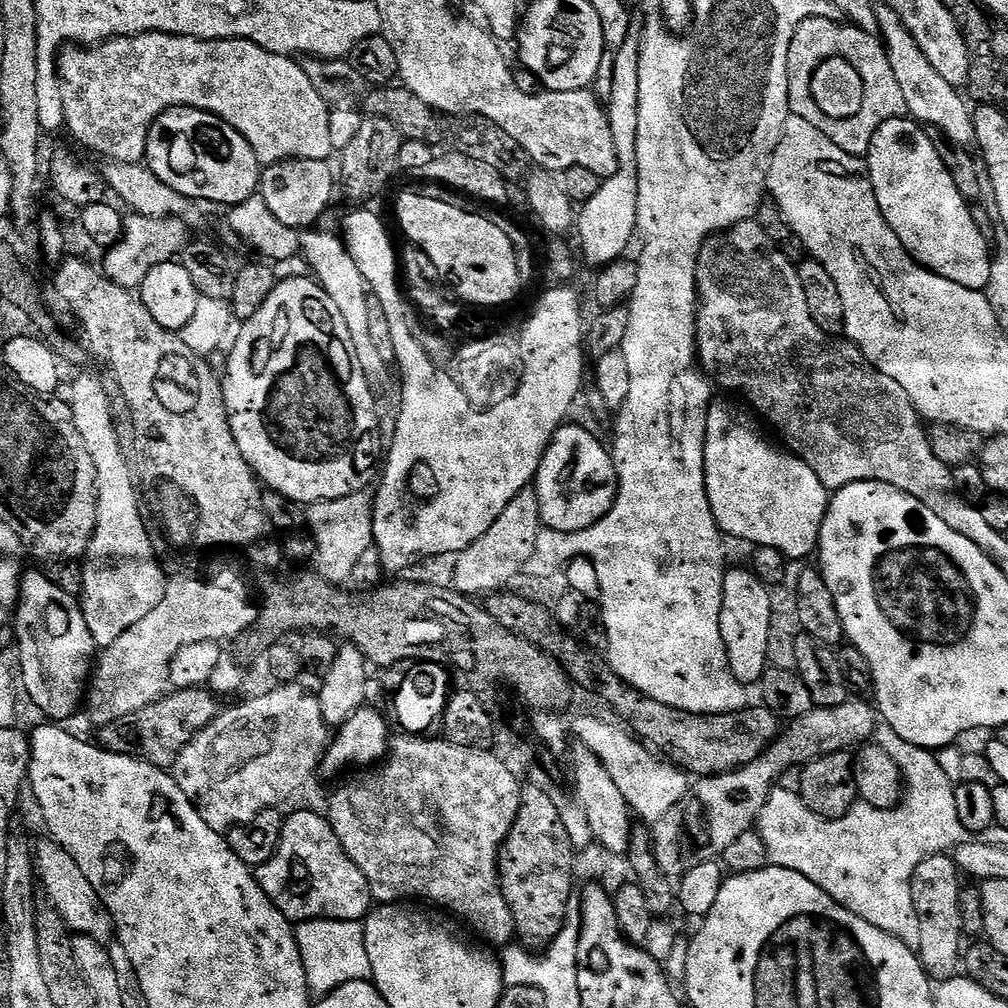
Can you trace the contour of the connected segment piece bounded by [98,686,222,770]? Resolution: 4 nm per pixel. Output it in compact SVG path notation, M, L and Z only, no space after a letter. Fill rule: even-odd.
M207 687L175 689L150 702L150 706L142 706L134 714L126 714L126 718L118 718L118 722L110 722L99 729L99 747L107 752L129 756L135 760L145 760L155 768L171 769L178 754L195 738L210 722L220 715L221 705L216 705L214 697L208 693Z

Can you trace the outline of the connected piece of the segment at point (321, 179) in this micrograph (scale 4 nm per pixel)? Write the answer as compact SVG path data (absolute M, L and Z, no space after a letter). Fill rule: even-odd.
M286 160L271 164L263 169L259 195L263 196L266 206L270 206L270 214L278 218L278 222L297 230L308 230L320 220L320 215L332 204L332 176L334 180L334 168L332 172L331 163L328 160L310 161L310 160Z

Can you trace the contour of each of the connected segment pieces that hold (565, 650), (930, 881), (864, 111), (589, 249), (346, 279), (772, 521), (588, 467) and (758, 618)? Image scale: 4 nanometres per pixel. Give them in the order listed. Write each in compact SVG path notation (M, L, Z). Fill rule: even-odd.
M501 590L487 597L486 609L506 630L512 631L519 636L525 636L529 642L536 644L542 651L547 652L549 656L558 658L565 674L568 675L577 689L593 688L612 707L613 714L617 716L613 717L617 721L630 726L631 731L647 747L659 753L665 761L675 764L677 768L691 774L693 777L720 776L723 772L733 772L736 768L741 768L750 762L754 762L754 758L761 756L782 731L780 717L773 714L769 708L763 706L757 706L757 708L745 706L741 712L727 712L721 716L703 716L698 713L679 712L674 706L666 706L662 702L642 694L637 688L629 688L612 671L603 655L595 656L594 653L587 652L574 637L564 636L565 629L561 627L553 613L551 616L542 605L531 604L524 596L515 596L512 590Z
M941 854L926 858L914 870L910 886L910 898L914 898L914 914L918 914L918 926L922 929L922 938L915 951L920 957L929 980L943 982L953 980L962 968L962 949L966 937L962 930L962 873L951 855Z
M825 16L806 18L798 26L798 30L794 30L788 55L788 111L798 118L806 118L806 122L822 130L822 134L826 134L826 138L830 138L830 142L834 142L838 150L846 150L846 154L861 158L867 157L870 142L874 142L874 134L878 134L882 125L908 116L906 98L898 86L898 77L890 66L888 50L883 43L873 33L863 32L851 22L831 20ZM832 58L848 60L858 70L865 86L861 110L845 120L827 117L812 97L812 75L817 70L818 62Z
M633 34L626 38L623 46L615 49L616 61L612 64L612 89L608 92L608 100L606 96L606 111L610 122L610 130L614 134L614 146L616 147L616 157L620 163L620 169L601 183L598 194L594 194L594 198L590 198L590 202L583 204L578 212L578 229L580 228L580 240L584 243L584 256L590 263L596 264L595 266L612 264L614 261L621 259L627 253L624 251L627 250L632 236L634 240L638 232L636 227L636 215L638 214L636 143L638 142L638 106L640 105L640 99L638 98L638 66L640 65L641 43L641 37Z
M312 230L307 233L306 238L301 239L300 250L303 259L308 259L308 264L312 267L311 275L318 281L320 287L326 290L326 294L330 294L330 298L334 302L334 306L338 306L342 318L346 318L346 330L350 330L350 338L352 339L351 347L354 349L354 355L360 369L364 371L368 378L368 385L376 399L376 413L380 419L380 435L385 441L391 442L394 434L398 430L398 418L402 414L402 398L400 397L401 383L395 375L390 373L390 366L386 362L382 362L382 358L378 354L378 350L374 347L374 342L370 338L370 306L368 305L368 297L370 289L364 283L362 278L362 270L354 263L350 248L344 244L343 239L339 235L336 236L332 232L316 232L320 230Z
M713 399L706 414L706 434L704 435L704 481L710 510L725 537L745 540L748 546L761 548L770 546L778 550L789 561L804 560L817 551L824 516L828 513L829 489L818 482L818 474L806 466L804 460L793 456L791 451L771 444L760 433L757 417L747 407L735 404L735 399Z
M568 422L552 435L534 481L540 522L544 528L581 532L594 526L615 506L619 489L620 479L616 476L612 453L590 429Z
M729 567L724 574L722 590L722 610L720 611L720 629L722 642L726 646L728 665L745 686L756 686L764 672L770 667L766 654L766 642L770 642L770 630L774 626L772 620L773 593L747 567Z

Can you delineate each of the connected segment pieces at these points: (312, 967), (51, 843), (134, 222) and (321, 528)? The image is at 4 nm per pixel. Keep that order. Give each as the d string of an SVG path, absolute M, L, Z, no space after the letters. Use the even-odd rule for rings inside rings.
M305 920L295 929L298 950L306 970L308 991L323 998L335 988L355 980L371 981L370 954L366 954L363 927L354 920Z
M44 838L40 848L38 844L35 849L34 859L38 884L43 895L44 892L48 895L47 903L56 909L56 913L64 919L64 923L72 929L73 933L78 936L89 936L101 942L111 941L114 936L112 915L108 913L107 906L100 901L94 886L90 886L86 874L78 870L78 862L74 862L71 854L65 848L61 848L55 840Z
M129 215L124 221L124 233L113 248L107 249L108 256L102 263L102 271L109 280L129 290L139 289L140 283L154 270L154 266L173 263L190 243L189 225L182 220L170 218L150 218Z
M367 491L356 492L353 496L338 498L337 500L321 500L319 504L309 504L306 508L306 524L310 531L310 539L314 545L314 568L324 575L332 584L347 585L347 580L356 572L360 559L374 548L372 538L372 513L374 500Z

